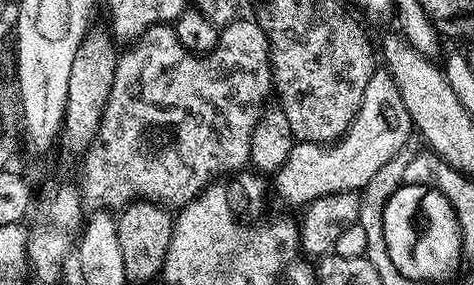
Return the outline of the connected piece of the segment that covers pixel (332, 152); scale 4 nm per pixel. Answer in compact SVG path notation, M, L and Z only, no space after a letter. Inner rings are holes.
M376 71L371 74L369 83L365 87L365 95L361 99L361 107L357 111L357 115L353 119L350 129L343 134L342 138L334 143L328 143L326 145L318 145L312 141L296 141L295 146L289 151L289 159L285 159L285 163L279 169L279 172L274 174L273 177L273 193L280 197L287 205L299 205L298 207L305 207L313 199L321 199L321 195L326 193L349 193L352 191L359 191L363 188L363 185L369 183L371 176L376 173L379 168L381 168L386 161L389 161L391 157L397 155L399 152L406 150L408 148L407 140L410 139L412 133L413 137L413 126L411 124L411 116L409 111L405 111L405 103L401 103L401 95L397 91L397 87L391 79L391 74L386 71Z

